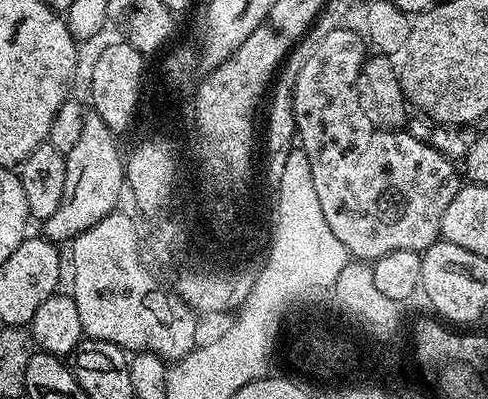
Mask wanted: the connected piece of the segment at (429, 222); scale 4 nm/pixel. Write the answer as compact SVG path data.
M337 28L334 32L328 33L328 36L325 36L324 40L321 40L320 44L316 46L316 52L309 57L304 68L296 77L293 90L296 138L300 143L300 149L308 156L308 164L312 164L312 184L316 187L316 196L320 200L320 212L324 212L324 220L328 220L328 228L332 228L332 236L336 236L336 240L340 240L340 244L344 244L347 252L358 260L373 260L393 250L421 252L428 249L434 242L442 238L442 220L448 212L448 204L452 204L452 196L456 196L456 192L464 185L463 179L458 179L459 167L441 154L429 141L415 138L406 128L382 129L374 126L373 122L368 120L364 109L360 106L360 100L355 90L355 79L360 76L362 65L366 62L367 57L368 46L361 33L350 31L348 28Z

